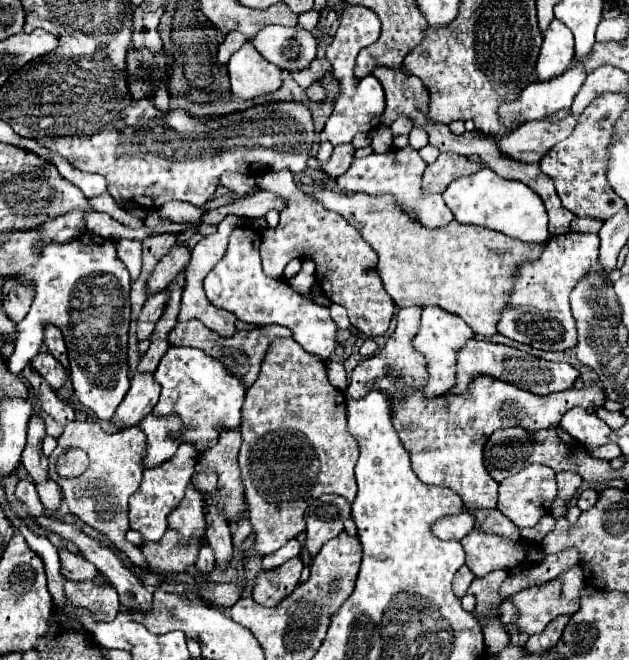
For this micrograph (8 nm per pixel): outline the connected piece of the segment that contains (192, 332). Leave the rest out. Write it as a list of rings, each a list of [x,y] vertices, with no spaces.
[[[188,320],[188,322],[178,322],[178,326],[170,332],[170,344],[198,348],[206,356],[220,358],[220,362],[226,366],[226,370],[230,370],[230,374],[234,374],[240,382],[244,382],[246,388],[250,388],[258,378],[260,364],[264,360],[264,354],[266,354],[270,342],[276,338],[282,338],[282,336],[292,336],[292,334],[284,326],[264,326],[260,330],[238,330],[232,338],[222,338],[216,332],[212,332],[210,328],[206,328],[202,322]]]

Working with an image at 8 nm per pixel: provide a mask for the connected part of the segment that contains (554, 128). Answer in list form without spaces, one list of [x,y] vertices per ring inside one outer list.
[[[568,114],[562,122],[550,124],[548,120],[532,120],[516,130],[512,130],[506,138],[498,142],[498,148],[508,158],[534,164],[540,162],[542,156],[560,140],[564,140],[576,126],[572,114]]]

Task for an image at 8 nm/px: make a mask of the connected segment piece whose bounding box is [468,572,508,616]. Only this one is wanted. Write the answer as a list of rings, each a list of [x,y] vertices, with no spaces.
[[[490,572],[482,578],[474,578],[468,592],[472,596],[476,596],[476,600],[478,600],[476,610],[474,610],[478,616],[486,616],[494,606],[498,606],[502,602],[502,598],[498,596],[498,588],[506,578],[508,578],[508,574],[502,574],[502,572]]]

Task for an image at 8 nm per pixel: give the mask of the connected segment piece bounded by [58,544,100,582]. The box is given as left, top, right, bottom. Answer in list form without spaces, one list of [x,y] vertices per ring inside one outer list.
[[[64,544],[58,548],[58,554],[60,554],[60,570],[66,580],[74,580],[74,582],[100,580],[100,574],[94,568],[94,564],[86,562],[80,554],[68,552],[68,548]]]

